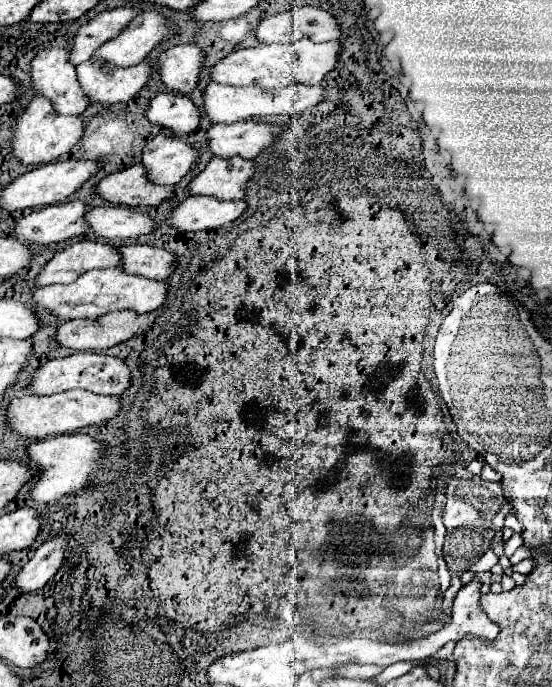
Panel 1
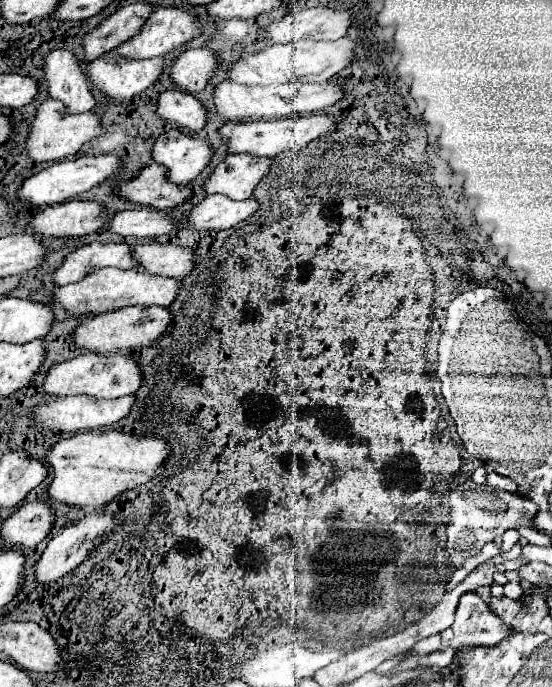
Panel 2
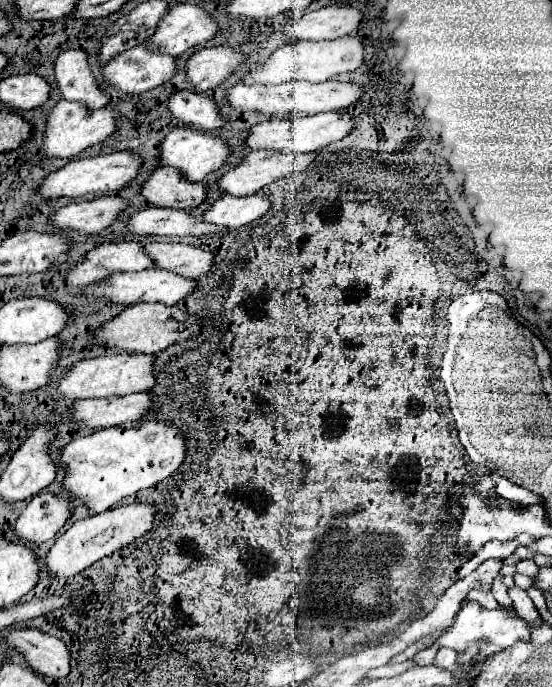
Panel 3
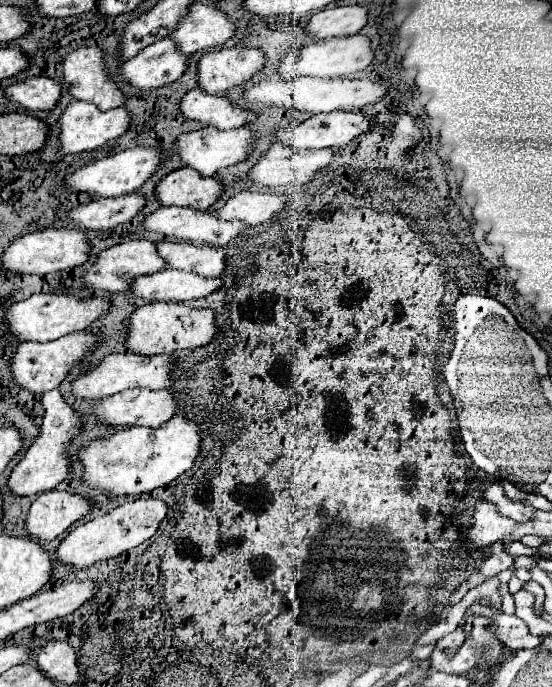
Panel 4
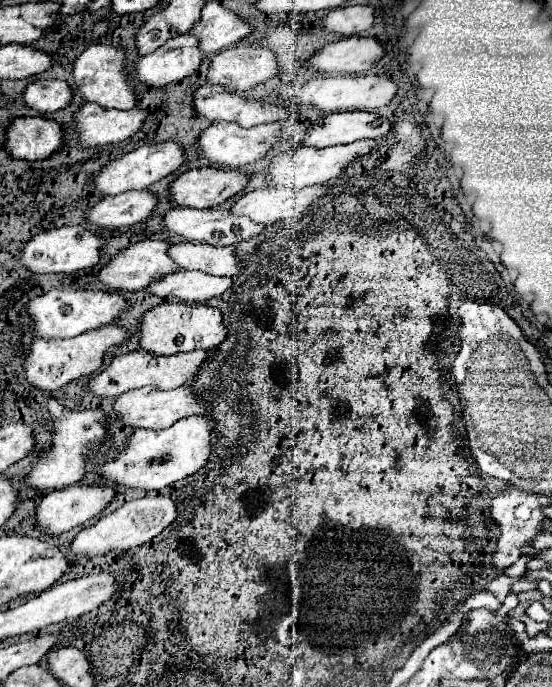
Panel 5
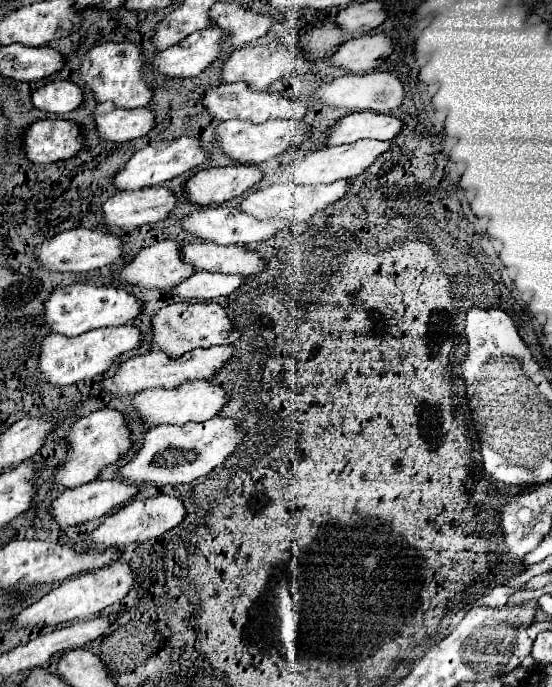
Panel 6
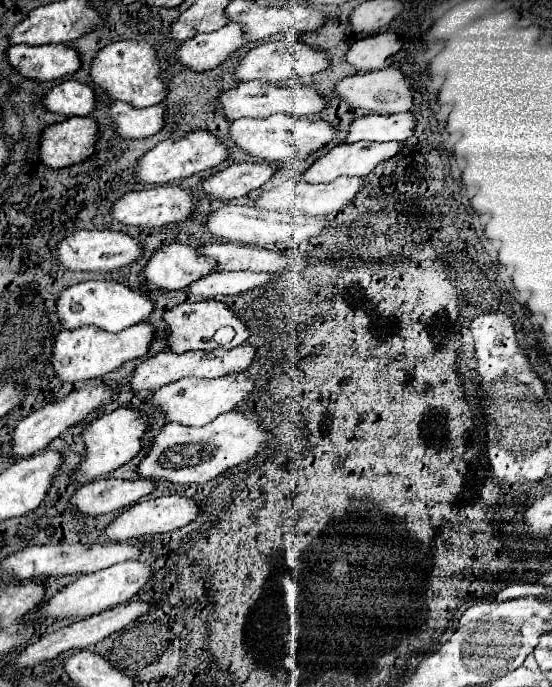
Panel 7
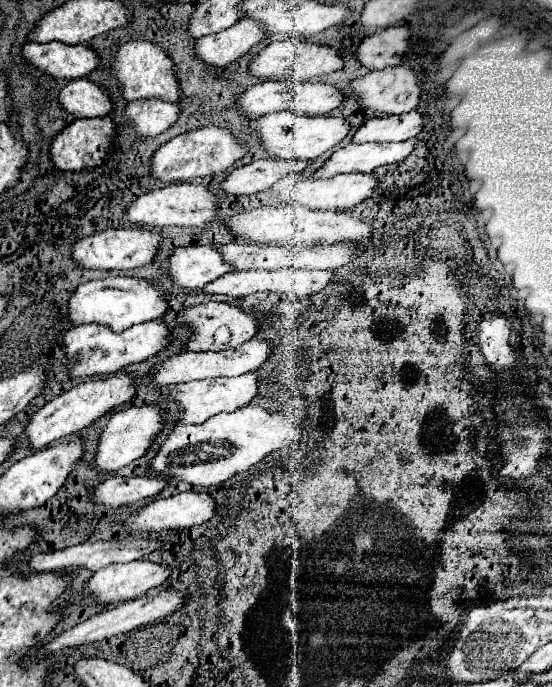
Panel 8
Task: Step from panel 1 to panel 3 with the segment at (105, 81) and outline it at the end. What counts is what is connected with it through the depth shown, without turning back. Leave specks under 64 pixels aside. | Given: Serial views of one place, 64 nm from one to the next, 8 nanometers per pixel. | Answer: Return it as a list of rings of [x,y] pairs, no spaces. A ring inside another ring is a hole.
[[[144,46],[126,50],[104,66],[104,78],[128,94],[152,90],[168,82],[176,72],[178,68],[174,56]]]

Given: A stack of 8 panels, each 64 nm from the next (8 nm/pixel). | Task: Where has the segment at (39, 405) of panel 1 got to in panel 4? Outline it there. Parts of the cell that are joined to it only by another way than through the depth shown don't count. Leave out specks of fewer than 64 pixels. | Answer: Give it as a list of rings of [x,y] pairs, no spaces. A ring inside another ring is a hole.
[[[134,388],[98,400],[94,412],[108,426],[160,428],[178,412],[178,402],[174,390]]]

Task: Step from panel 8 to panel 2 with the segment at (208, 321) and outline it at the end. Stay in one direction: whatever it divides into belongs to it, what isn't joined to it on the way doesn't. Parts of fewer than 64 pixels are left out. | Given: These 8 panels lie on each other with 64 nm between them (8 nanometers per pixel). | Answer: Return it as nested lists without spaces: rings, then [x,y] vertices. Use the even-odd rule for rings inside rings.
[[[128,306],[108,314],[98,314],[94,318],[86,318],[72,334],[74,342],[80,348],[106,354],[122,348],[150,348],[156,346],[166,336],[168,326],[172,324],[172,312],[162,306]]]

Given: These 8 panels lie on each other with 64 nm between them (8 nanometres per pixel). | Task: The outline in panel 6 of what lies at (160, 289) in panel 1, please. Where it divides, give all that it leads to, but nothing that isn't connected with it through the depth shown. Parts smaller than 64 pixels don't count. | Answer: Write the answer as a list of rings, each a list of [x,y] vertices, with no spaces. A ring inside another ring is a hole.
[[[196,272],[188,280],[174,286],[170,292],[176,296],[182,296],[186,300],[216,300],[220,296],[232,294],[236,288],[240,288],[246,282],[240,274],[216,274],[216,272]]]

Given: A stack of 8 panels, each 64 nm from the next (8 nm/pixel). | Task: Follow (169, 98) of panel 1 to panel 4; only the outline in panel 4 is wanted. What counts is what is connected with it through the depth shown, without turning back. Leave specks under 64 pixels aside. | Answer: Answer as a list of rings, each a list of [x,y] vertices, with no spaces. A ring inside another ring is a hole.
[[[194,88],[184,96],[180,112],[188,120],[198,120],[204,126],[218,126],[222,130],[240,128],[258,118],[256,112],[232,104],[226,96],[206,94],[202,88]]]

